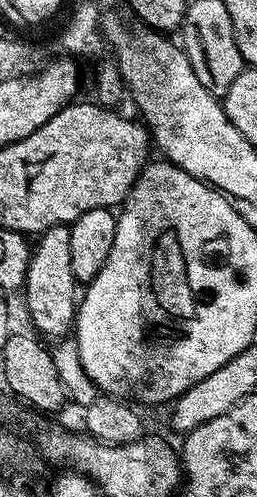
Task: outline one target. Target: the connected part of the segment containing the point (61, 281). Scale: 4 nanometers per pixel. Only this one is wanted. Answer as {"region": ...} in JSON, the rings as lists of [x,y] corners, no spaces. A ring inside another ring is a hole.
{"region":[[[60,224],[40,233],[36,240],[29,254],[29,265],[23,285],[25,308],[29,311],[30,322],[34,324],[32,327],[42,337],[65,338],[74,327],[79,303],[79,281],[71,270],[71,234],[66,225]]]}

